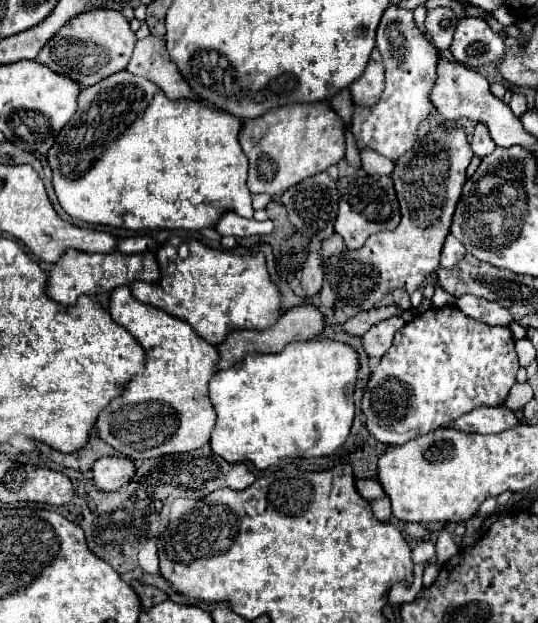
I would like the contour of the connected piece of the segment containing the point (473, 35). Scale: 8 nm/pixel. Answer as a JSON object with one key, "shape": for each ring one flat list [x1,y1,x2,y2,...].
{"shape":[[460,19,450,53,464,67,480,67,486,63,498,63,504,57,504,41,482,19]]}

